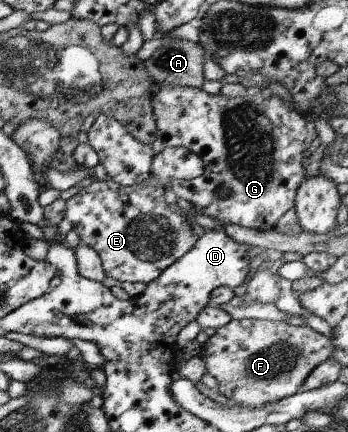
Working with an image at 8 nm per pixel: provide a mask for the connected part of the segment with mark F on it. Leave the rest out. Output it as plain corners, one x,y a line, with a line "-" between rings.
243,318
227,322
215,330
202,344
201,356
204,361
204,371
217,381
218,393
245,407
259,406
276,402
278,399
293,395
300,391
305,376
321,362
330,359
331,342
329,338
315,332
307,324
291,325
286,322
272,320
256,320

